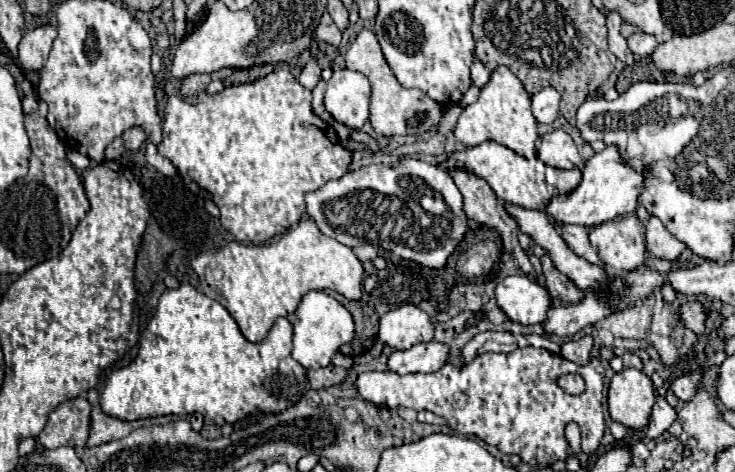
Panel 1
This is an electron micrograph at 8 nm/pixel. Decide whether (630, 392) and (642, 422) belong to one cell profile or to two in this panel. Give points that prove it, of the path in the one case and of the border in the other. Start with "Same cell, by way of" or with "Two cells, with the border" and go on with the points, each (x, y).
Same cell, by way of (639, 407)

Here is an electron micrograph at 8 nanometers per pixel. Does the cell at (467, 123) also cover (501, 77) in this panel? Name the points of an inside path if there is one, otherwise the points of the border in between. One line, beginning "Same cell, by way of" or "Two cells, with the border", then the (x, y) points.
Same cell, by way of (486, 121)

